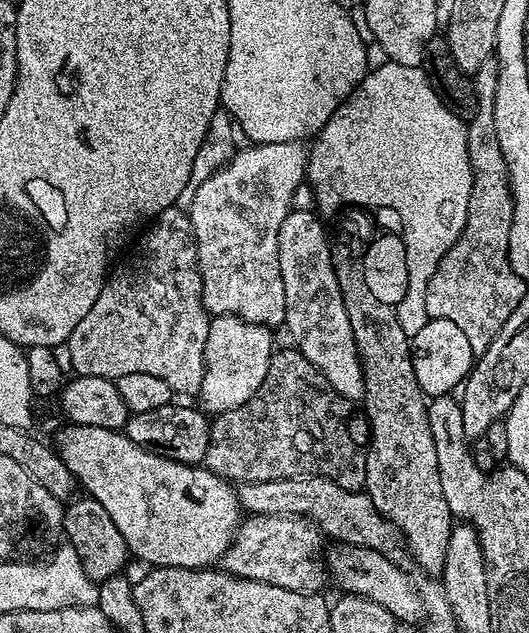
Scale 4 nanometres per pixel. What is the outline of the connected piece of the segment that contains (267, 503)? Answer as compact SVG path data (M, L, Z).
M303 476L295 480L241 482L236 485L235 491L237 493L238 505L240 505L246 513L256 514L258 516L302 517L316 524L326 537L334 536L334 538L337 539L334 541L340 542L341 544L353 544L357 548L375 550L379 554L383 554L383 558L387 558L387 562L399 566L399 570L403 570L403 574L407 574L409 579L415 582L415 566L411 566L411 564L417 564L417 562L411 554L411 550L407 546L403 534L386 516L379 514L377 504L371 502L368 492L364 490L360 492L343 490L343 486L339 486L333 480L325 479L324 476Z

